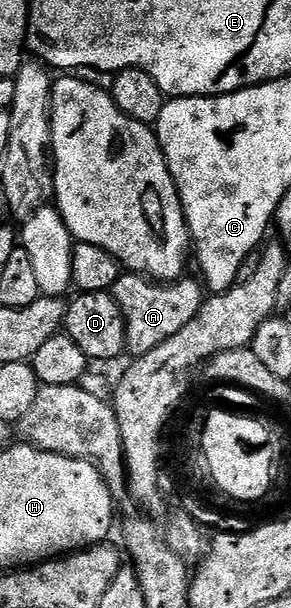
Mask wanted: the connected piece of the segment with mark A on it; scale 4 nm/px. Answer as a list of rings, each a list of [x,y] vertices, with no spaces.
[[[121,272],[110,292],[122,311],[122,319],[126,323],[125,346],[133,358],[154,351],[154,347],[166,343],[170,335],[178,335],[178,331],[182,331],[182,327],[186,327],[186,323],[198,315],[206,300],[206,293],[201,282],[191,281],[190,277],[185,275],[178,281],[157,283],[139,273]]]

